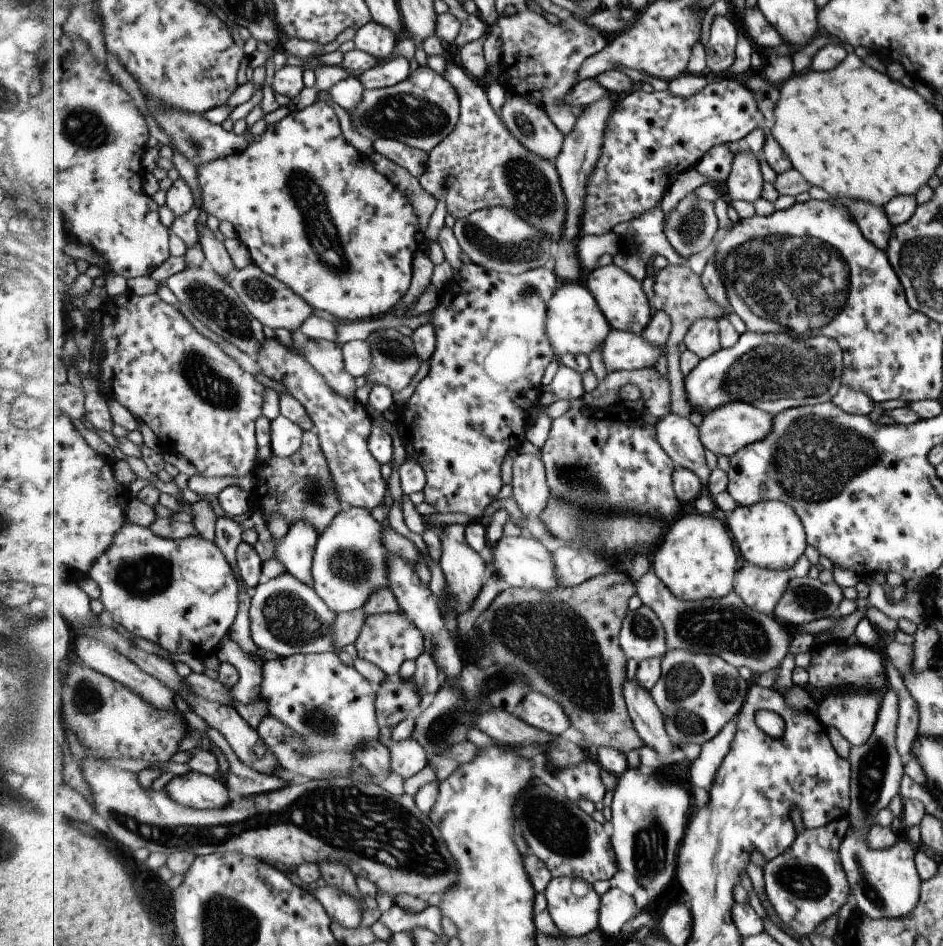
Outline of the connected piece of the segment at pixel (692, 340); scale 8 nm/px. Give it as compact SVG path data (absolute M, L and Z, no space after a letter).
M703 318L696 321L684 339L686 349L695 352L699 359L707 359L722 350L719 320Z

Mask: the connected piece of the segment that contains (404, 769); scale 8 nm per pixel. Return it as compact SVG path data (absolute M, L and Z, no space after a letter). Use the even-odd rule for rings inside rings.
M379 734L378 742L389 750L393 771L404 780L413 778L429 764L428 753L413 736L403 741L397 741L393 740L391 736L387 738L387 736Z

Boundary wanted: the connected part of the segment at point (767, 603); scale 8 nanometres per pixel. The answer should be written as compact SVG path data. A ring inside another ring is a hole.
M748 564L736 575L735 589L750 608L774 617L794 577L789 569L772 570Z

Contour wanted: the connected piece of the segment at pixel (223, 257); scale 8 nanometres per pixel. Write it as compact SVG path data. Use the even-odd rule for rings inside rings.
M197 226L197 231L200 237L200 246L206 255L206 262L208 266L215 270L219 275L225 279L235 274L235 264L225 248L225 244L215 233L211 232L207 226Z

